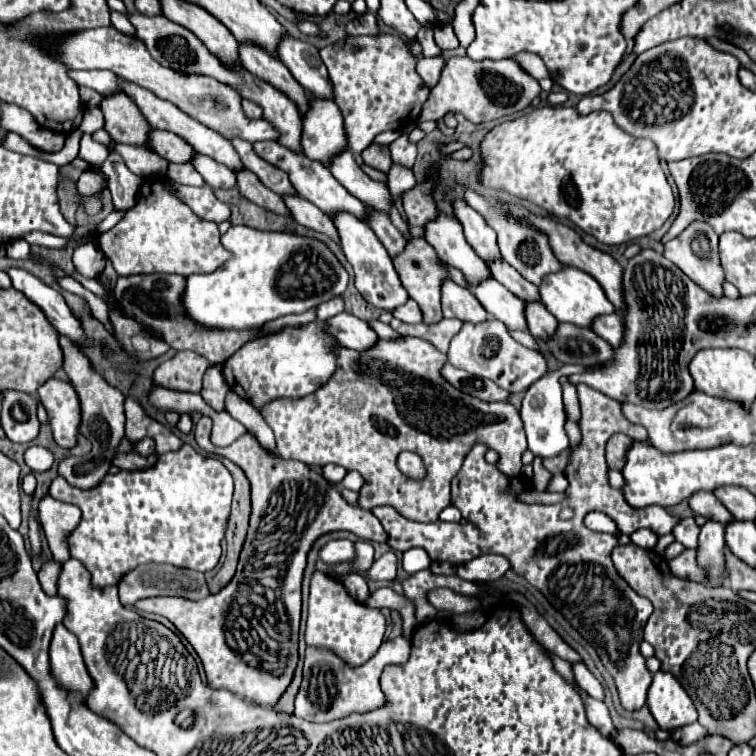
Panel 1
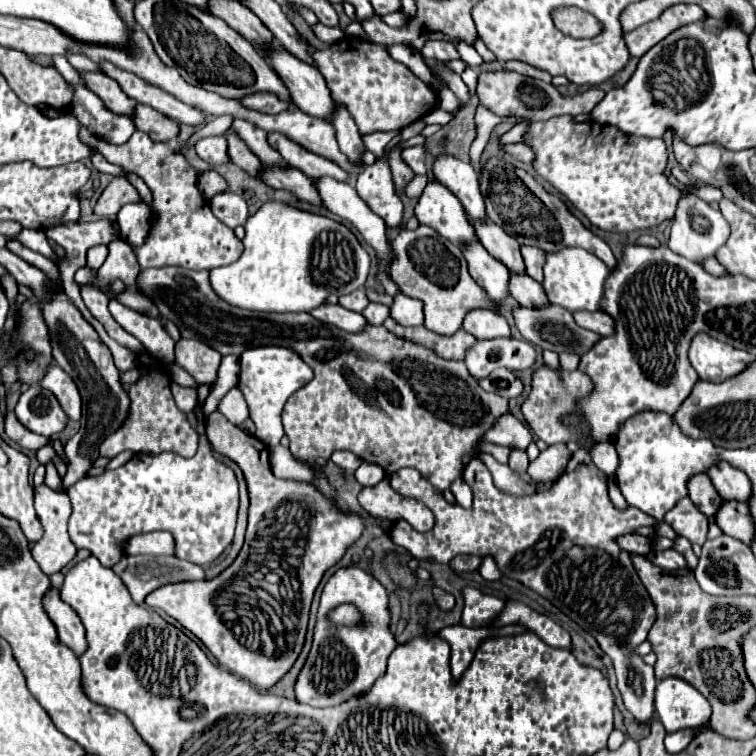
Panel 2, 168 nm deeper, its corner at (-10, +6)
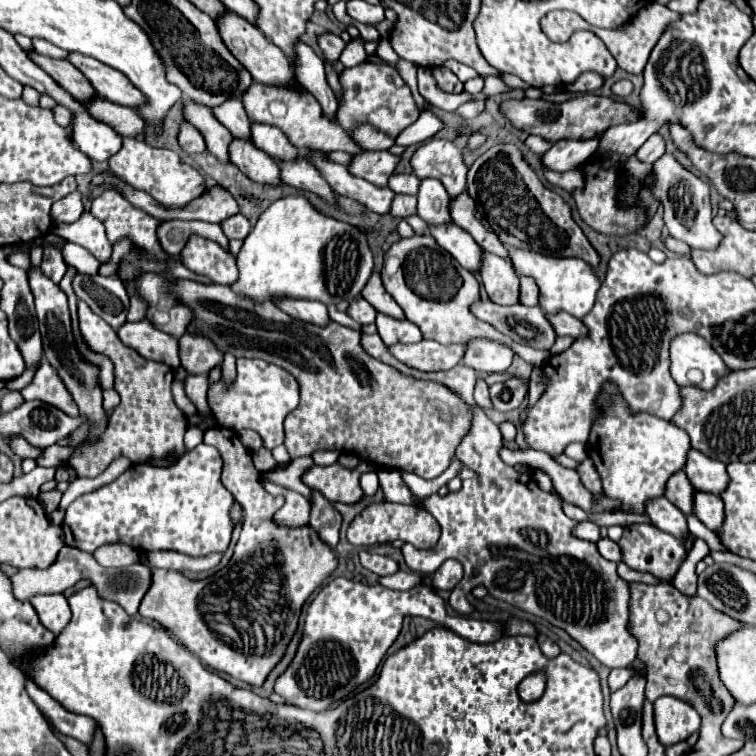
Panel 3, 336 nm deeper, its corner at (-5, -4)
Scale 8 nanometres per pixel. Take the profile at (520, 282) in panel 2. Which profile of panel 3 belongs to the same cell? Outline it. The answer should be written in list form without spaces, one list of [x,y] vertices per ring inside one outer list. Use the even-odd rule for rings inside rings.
[[[483,254],[481,280],[495,304],[519,304],[519,276],[507,260],[493,254]]]

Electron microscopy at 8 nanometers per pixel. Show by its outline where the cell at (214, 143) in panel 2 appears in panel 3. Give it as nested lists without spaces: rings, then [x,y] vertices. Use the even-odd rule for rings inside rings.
[[[183,124],[181,126],[181,132],[179,132],[181,136],[179,136],[179,144],[181,144],[181,148],[185,150],[185,152],[189,152],[189,154],[201,154],[201,152],[205,152],[207,148],[205,148],[205,140],[203,140],[203,136],[201,136],[201,132],[195,128],[195,126],[191,126],[191,124]]]

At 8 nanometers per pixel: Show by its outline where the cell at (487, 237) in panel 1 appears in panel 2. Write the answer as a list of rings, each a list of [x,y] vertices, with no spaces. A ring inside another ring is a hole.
[[[440,154],[432,164],[432,172],[438,182],[452,190],[472,218],[486,218],[484,198],[478,188],[478,174],[472,164],[460,162],[450,154]]]

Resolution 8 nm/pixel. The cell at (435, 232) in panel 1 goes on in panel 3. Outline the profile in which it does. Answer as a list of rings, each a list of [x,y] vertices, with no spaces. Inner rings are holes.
[[[427,178],[419,186],[417,194],[417,216],[423,218],[429,226],[441,226],[441,224],[451,224],[451,214],[449,214],[449,194],[443,188],[443,184],[435,178]]]

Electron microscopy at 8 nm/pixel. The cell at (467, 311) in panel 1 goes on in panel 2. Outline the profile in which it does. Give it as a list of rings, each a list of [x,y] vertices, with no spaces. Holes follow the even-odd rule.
[[[472,310],[472,314],[464,318],[464,330],[476,340],[506,338],[510,334],[508,322],[500,314],[490,310]]]

